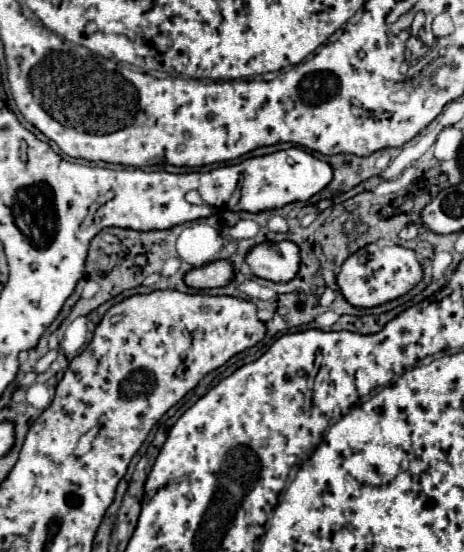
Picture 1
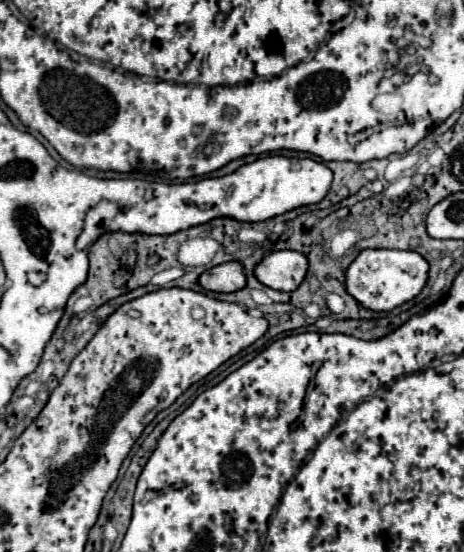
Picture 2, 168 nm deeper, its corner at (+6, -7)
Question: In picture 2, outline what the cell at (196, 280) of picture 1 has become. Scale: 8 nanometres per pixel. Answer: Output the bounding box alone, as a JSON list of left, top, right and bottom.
[200,262,246,292]

